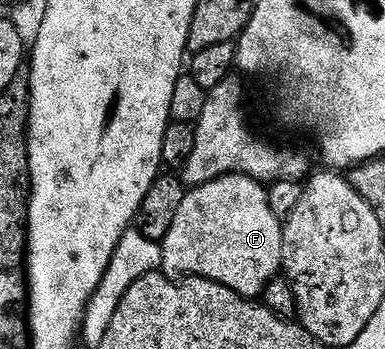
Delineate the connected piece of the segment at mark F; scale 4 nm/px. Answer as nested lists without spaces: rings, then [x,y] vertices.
[[[221,176],[198,188],[190,188],[172,221],[172,230],[161,240],[161,271],[171,278],[197,278],[228,286],[236,295],[254,302],[282,272],[282,230],[284,224],[268,206],[266,188],[250,176]]]

